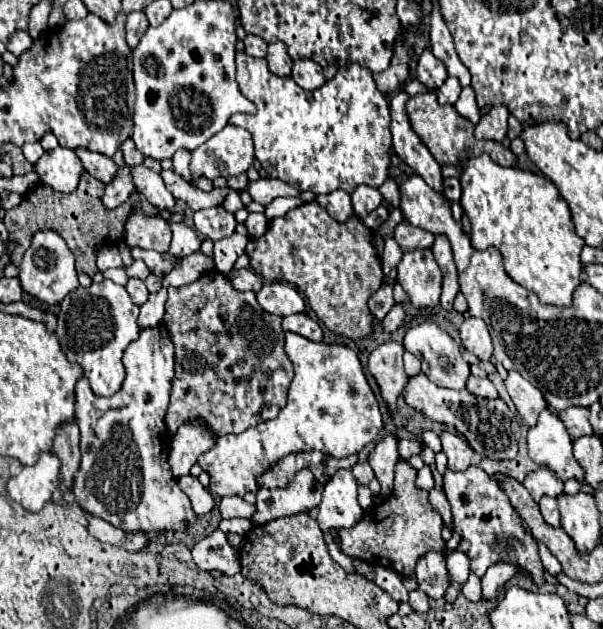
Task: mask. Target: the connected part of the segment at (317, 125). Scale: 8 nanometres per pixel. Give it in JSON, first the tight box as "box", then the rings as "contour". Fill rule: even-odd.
{"box":[229,53,391,195],"contour":[[[237,53],[237,83],[241,93],[255,103],[257,113],[237,113],[229,119],[229,123],[239,125],[251,133],[255,143],[255,157],[259,159],[261,167],[269,173],[269,177],[281,179],[297,191],[313,191],[315,195],[331,193],[339,187],[345,193],[353,193],[355,187],[361,183],[379,187],[387,179],[391,163],[389,103],[377,89],[369,69],[353,63],[349,67],[339,69],[337,75],[323,87],[315,91],[305,91],[297,87],[297,83],[293,83],[291,77],[273,75],[265,59]]]}

